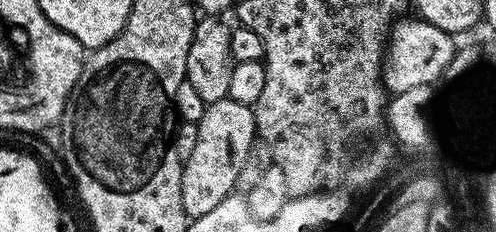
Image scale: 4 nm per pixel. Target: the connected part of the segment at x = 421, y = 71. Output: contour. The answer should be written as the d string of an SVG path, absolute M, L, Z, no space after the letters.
M400 17L393 22L386 40L382 60L382 78L389 92L397 93L415 86L433 86L442 80L444 70L450 65L458 43L453 36L430 25L419 17Z

